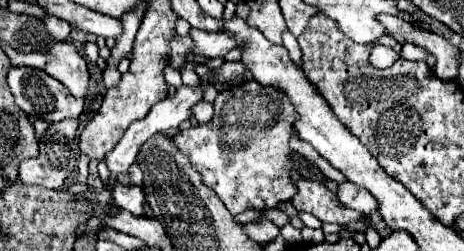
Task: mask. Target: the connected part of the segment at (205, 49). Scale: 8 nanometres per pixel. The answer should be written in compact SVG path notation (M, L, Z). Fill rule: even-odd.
M190 30L190 36L194 40L194 52L196 56L206 56L206 58L222 58L228 54L228 50L232 50L236 46L234 38L230 38L228 34L220 32L204 32L204 30Z

